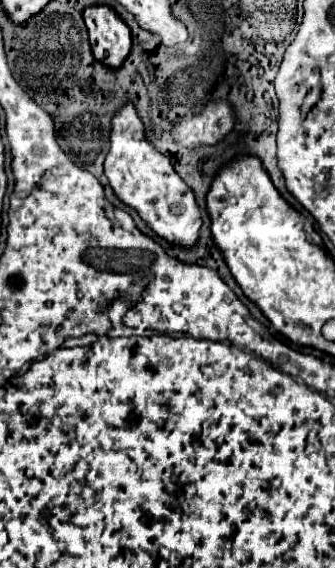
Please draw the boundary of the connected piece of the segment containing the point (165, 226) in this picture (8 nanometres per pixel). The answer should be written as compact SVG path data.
M127 103L113 117L111 149L105 159L105 175L117 199L133 207L155 235L183 249L191 249L199 243L199 231L203 219L195 193L175 173L171 161L165 155L161 155L155 147L151 147L151 143L145 139L143 123L133 103Z

